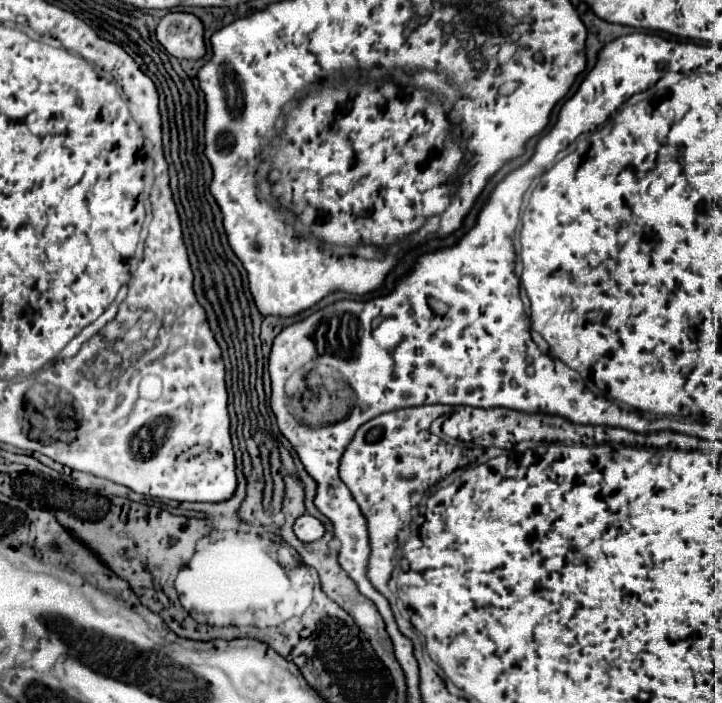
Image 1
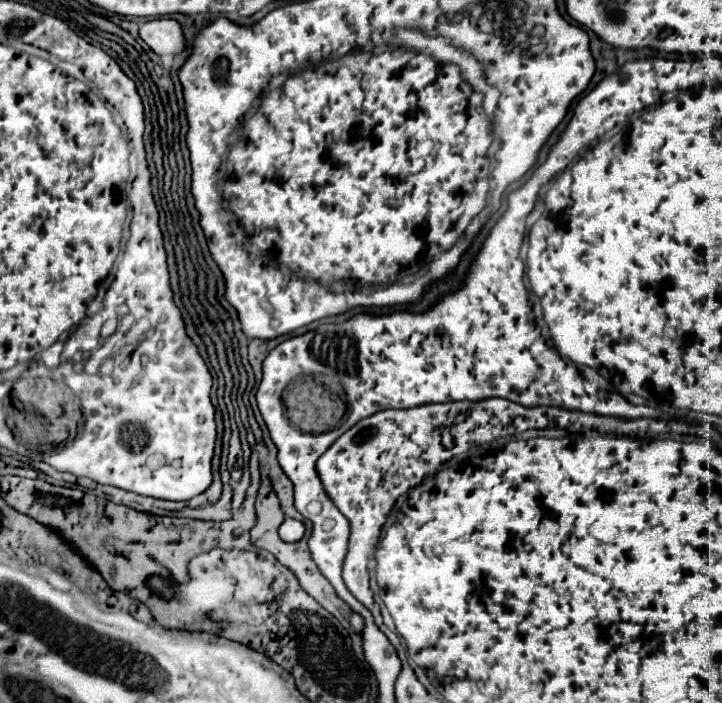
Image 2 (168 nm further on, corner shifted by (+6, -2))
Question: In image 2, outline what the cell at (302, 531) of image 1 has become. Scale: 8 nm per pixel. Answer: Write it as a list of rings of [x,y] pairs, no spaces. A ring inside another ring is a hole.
[[[286,518],[286,520],[282,522],[278,534],[280,534],[280,538],[282,538],[284,542],[298,542],[298,540],[302,540],[304,532],[306,532],[306,528],[304,528],[302,522],[292,520],[292,518]]]

